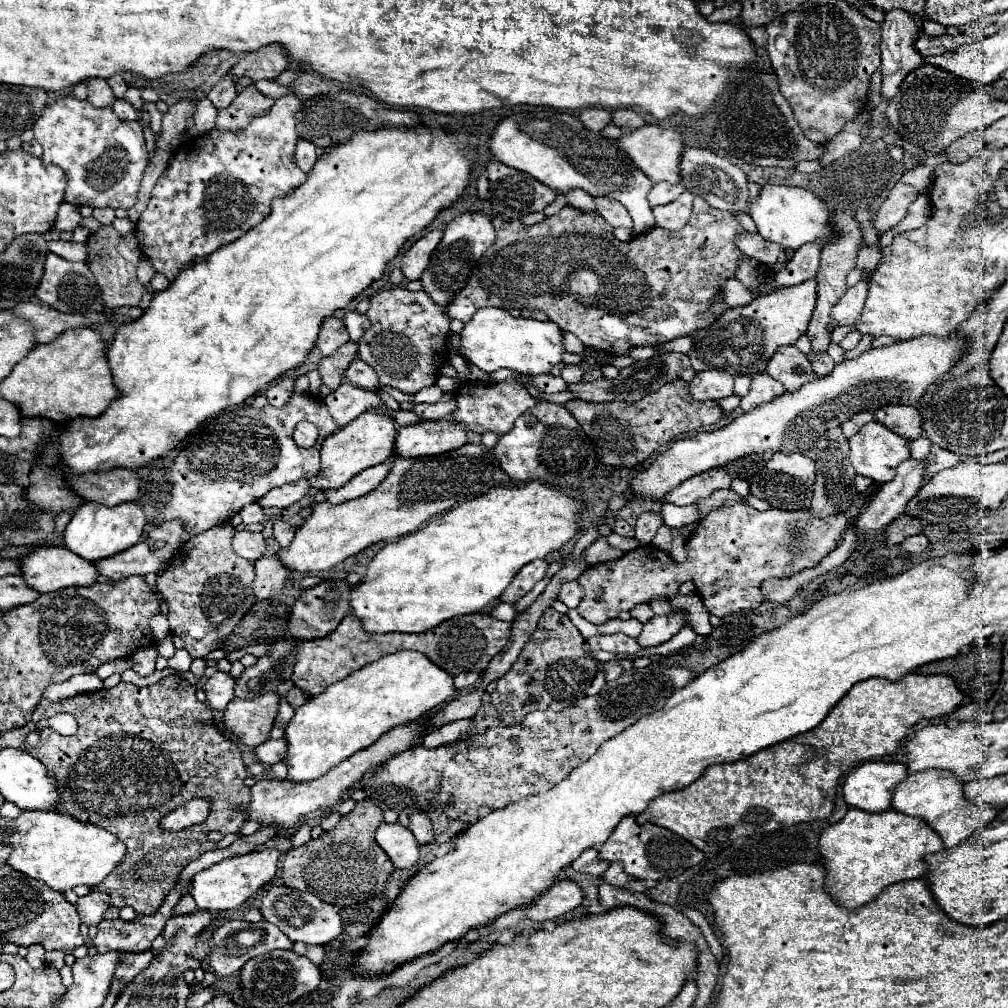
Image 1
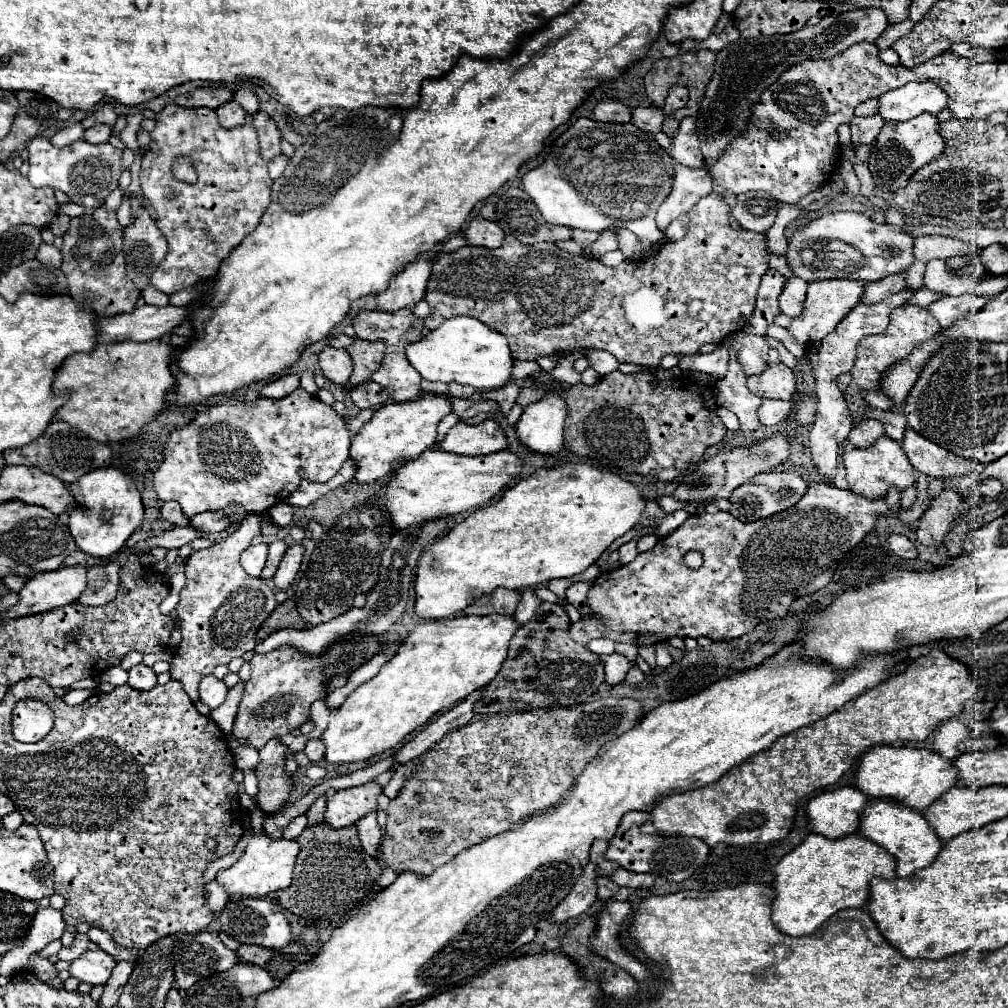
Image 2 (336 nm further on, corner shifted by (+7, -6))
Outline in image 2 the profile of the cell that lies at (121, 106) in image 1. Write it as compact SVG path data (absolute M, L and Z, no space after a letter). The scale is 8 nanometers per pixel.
M96 124L96 126L92 126L92 128L86 130L84 140L92 142L92 144L102 144L102 142L108 142L110 136L112 136L112 126L108 126L108 124Z

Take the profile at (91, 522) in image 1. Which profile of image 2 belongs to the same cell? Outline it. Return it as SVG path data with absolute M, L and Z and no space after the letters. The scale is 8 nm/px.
M116 468L94 470L70 484L80 508L70 512L70 534L76 546L92 558L112 558L126 544L132 532L142 524L144 508L134 482Z

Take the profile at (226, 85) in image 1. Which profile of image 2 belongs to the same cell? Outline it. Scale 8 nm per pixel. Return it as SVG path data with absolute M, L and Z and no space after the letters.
M228 100L226 104L218 106L218 108L216 108L216 114L218 114L220 124L222 124L224 128L234 128L234 126L242 124L242 122L244 122L244 116L246 116L244 108L242 108L236 100Z

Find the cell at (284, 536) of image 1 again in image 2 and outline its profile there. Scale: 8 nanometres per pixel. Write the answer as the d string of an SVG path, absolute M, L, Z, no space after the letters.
M292 544L286 550L286 554L284 554L284 558L282 558L280 566L278 566L278 572L274 576L274 584L280 590L286 590L292 584L292 580L296 578L296 572L300 570L302 556L304 556L304 546L302 544Z

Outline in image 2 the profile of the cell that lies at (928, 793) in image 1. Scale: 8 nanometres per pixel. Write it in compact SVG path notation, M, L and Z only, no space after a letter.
M870 798L866 804L866 810L862 812L858 830L868 840L876 842L878 846L886 848L892 856L896 856L896 872L900 878L910 876L916 870L930 866L942 848L942 840L938 838L934 828L928 824L928 820L922 816L922 812L914 810L906 804L900 806L900 802L896 802L896 800Z

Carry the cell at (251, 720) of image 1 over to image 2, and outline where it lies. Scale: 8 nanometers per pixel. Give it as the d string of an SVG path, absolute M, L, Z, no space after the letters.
M380 636L356 638L354 642L346 640L338 642L338 646L334 646L330 652L322 654L322 658L302 658L302 654L290 650L290 646L262 656L256 654L250 660L252 678L246 682L244 698L238 706L232 734L236 736L236 740L244 740L248 746L260 750L268 740L298 730L310 718L312 702L326 696L326 680L332 674L346 676L350 670L354 672L354 668L368 662L390 642L392 638L386 640Z

